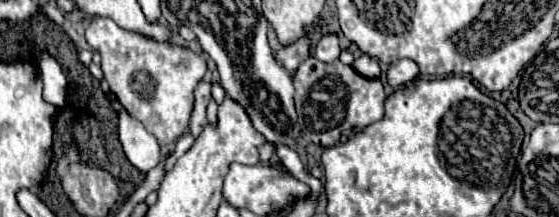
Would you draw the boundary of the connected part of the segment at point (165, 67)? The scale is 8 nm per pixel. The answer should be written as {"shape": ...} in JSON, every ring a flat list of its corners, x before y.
{"shape":[[93,17,85,35,87,43,101,53,101,69,117,101,145,125,159,145,175,143,187,131,193,111,193,91,207,71,205,61,189,49,169,49,169,45,125,31,107,17]]}

